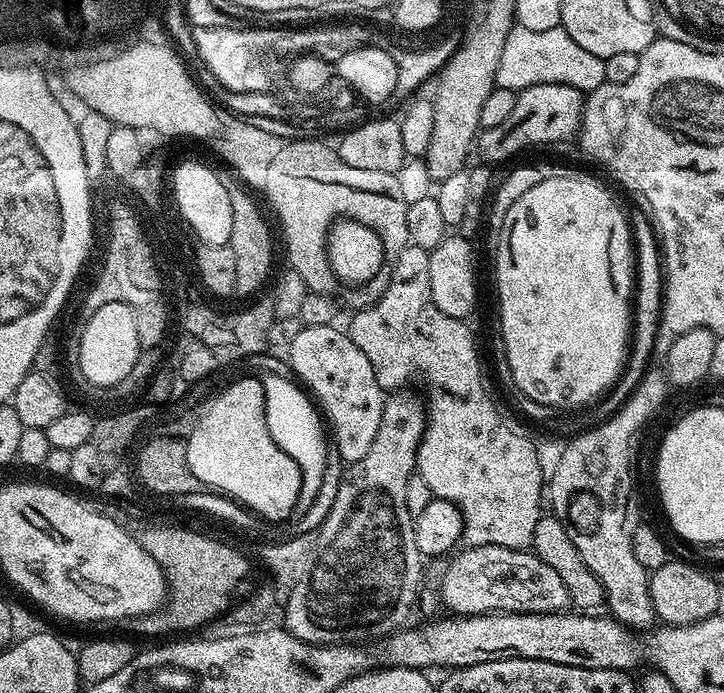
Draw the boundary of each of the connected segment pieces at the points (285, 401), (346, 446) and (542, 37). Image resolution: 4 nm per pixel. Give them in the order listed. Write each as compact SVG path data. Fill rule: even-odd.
M267 373L264 378L267 426L271 437L278 442L279 448L299 466L300 486L298 502L293 515L300 517L308 512L318 495L324 466L326 466L327 439L324 424L311 397L287 378Z
M327 324L326 326L303 327L301 333L286 348L286 356L291 363L291 371L296 376L300 375L299 383L314 397L330 429L330 440L337 444L338 454L341 455L343 463L351 466L362 458L366 458L366 450L374 446L374 434L378 434L386 399L385 389L378 386L378 378L374 378L374 370L369 360L366 359L366 354L362 354L362 350L354 346L347 331L340 329L339 332L336 326Z
M514 26L506 38L506 44L502 46L502 58L498 62L496 82L501 88L513 90L538 86L539 84L565 84L587 94L606 82L604 79L604 61L601 57L590 54L590 50L582 50L582 46L578 46L578 42L574 42L574 38L570 38L570 34L566 34L566 30L562 27L557 26L550 30L526 30Z

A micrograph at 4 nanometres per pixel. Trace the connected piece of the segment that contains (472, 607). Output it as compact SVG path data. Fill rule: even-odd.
M506 546L465 547L463 551L457 551L451 557L453 560L445 566L440 576L440 600L448 607L449 613L457 616L480 616L483 612L550 614L563 612L569 607L568 591L566 586L562 586L562 577L550 566L546 566L546 562L542 562L542 558L538 558L535 552Z

